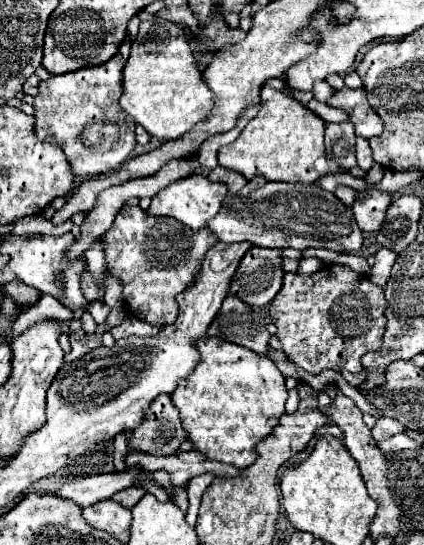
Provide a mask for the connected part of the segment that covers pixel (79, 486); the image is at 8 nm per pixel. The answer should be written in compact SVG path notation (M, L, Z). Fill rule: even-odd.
M128 469L122 473L110 473L110 475L92 475L92 477L76 477L62 483L60 491L56 493L62 499L72 499L74 503L88 507L98 501L110 499L114 493L136 487L140 481L152 481L156 487L168 491L170 497L174 497L174 483L170 479L168 471L138 471Z

